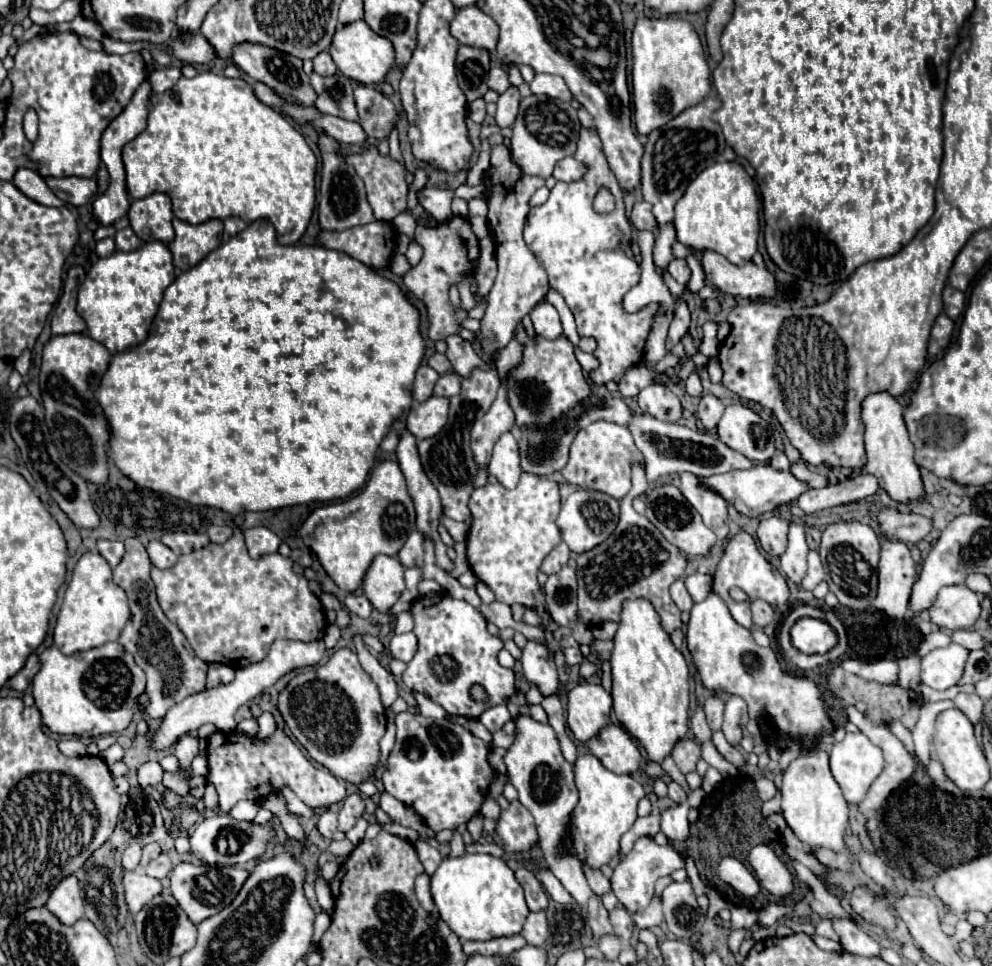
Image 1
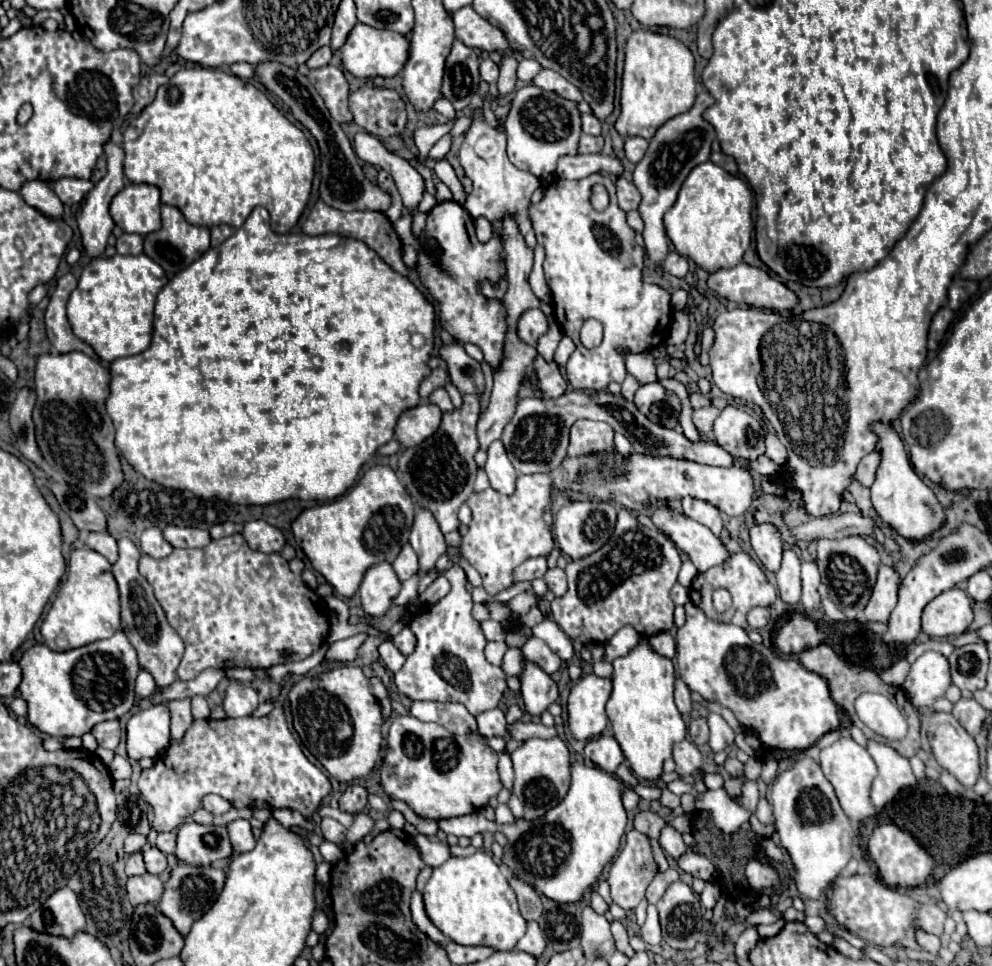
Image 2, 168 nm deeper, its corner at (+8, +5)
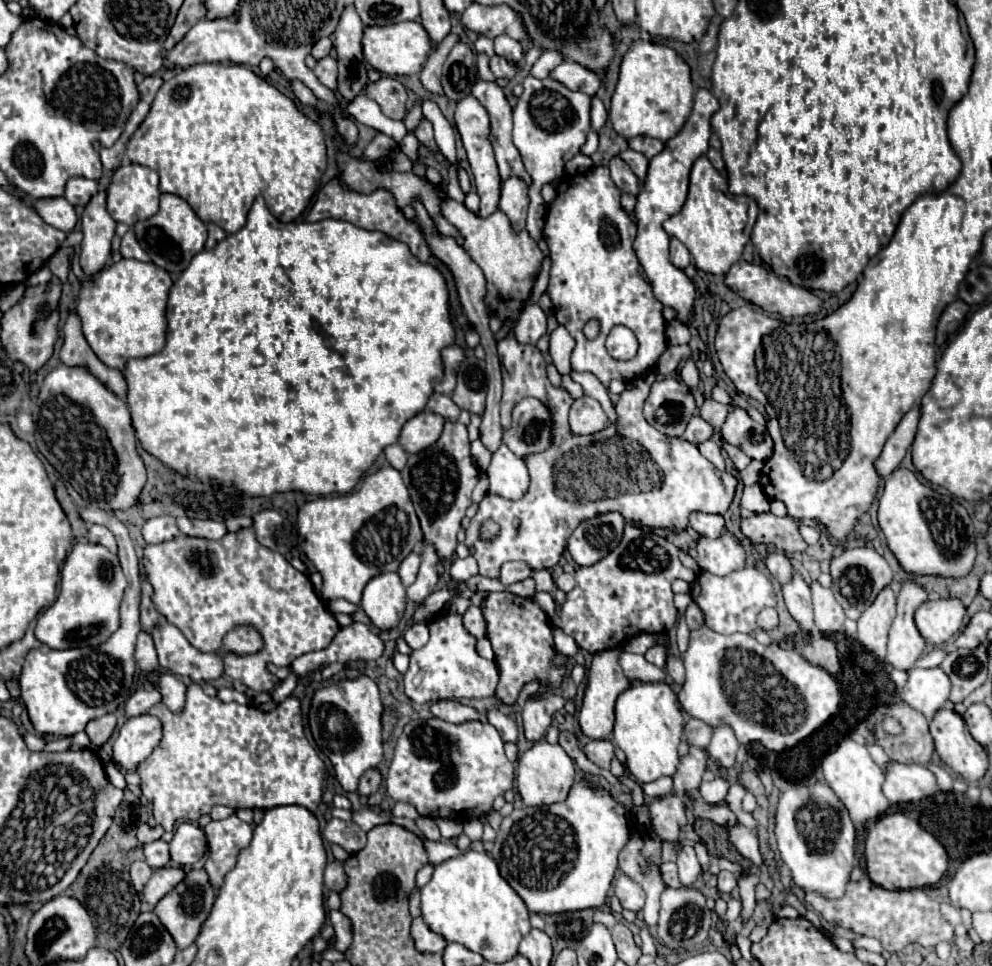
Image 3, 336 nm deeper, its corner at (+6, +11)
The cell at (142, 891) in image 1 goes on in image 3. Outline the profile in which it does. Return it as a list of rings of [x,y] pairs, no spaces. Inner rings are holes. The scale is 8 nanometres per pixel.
[[[166,866],[166,868],[158,868],[154,870],[152,878],[148,880],[148,884],[144,886],[144,896],[142,900],[148,902],[150,906],[156,906],[156,902],[166,896],[178,882],[182,882],[184,878],[184,870],[182,868],[172,868],[172,866]]]

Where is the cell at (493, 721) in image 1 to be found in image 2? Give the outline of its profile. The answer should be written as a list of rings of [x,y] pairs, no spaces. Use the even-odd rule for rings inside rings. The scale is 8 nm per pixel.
[[[500,708],[480,712],[476,716],[476,722],[478,722],[478,732],[482,736],[504,736],[506,734],[506,716]]]

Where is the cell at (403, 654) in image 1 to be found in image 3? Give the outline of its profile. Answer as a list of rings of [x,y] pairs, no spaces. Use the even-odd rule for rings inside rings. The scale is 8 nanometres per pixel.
[[[412,624],[410,628],[406,628],[404,640],[408,642],[408,646],[412,650],[422,648],[428,642],[428,626],[426,624]]]

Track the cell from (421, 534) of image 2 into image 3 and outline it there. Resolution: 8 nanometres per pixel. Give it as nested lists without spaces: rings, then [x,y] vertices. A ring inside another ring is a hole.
[[[424,542],[418,544],[418,552],[422,556],[422,564],[420,564],[420,572],[416,582],[408,588],[408,600],[414,602],[416,606],[420,606],[438,586],[438,574],[436,574],[436,550],[432,546],[426,546]]]

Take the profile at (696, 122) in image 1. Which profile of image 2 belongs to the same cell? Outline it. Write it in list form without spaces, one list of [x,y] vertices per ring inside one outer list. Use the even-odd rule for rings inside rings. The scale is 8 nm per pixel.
[[[700,92],[694,106],[688,112],[678,114],[678,116],[670,118],[668,122],[664,122],[656,130],[656,134],[648,140],[648,150],[646,150],[644,158],[634,168],[632,182],[642,194],[642,202],[640,202],[638,212],[644,220],[642,236],[644,236],[644,244],[646,244],[646,254],[656,266],[660,266],[660,262],[668,254],[668,238],[666,238],[662,218],[664,218],[666,210],[676,202],[678,190],[680,190],[684,178],[688,176],[688,172],[696,164],[702,164],[710,158],[710,146],[716,138],[716,132],[714,132],[712,124],[708,124],[702,118],[702,112],[710,104],[714,104],[714,98],[708,92]]]

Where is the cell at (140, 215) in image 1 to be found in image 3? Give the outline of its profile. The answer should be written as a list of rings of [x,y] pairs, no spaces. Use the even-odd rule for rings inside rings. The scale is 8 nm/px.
[[[126,164],[118,166],[110,178],[110,184],[106,188],[106,210],[116,222],[134,226],[136,222],[148,220],[158,212],[158,198],[160,198],[158,174],[140,164]]]

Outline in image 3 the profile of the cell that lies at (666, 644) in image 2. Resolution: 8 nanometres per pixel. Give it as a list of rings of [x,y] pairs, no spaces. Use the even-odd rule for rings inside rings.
[[[660,644],[652,646],[646,652],[646,660],[652,662],[652,664],[656,664],[656,666],[660,666],[660,668],[664,668],[666,666],[666,650],[664,650],[664,646],[660,646]]]

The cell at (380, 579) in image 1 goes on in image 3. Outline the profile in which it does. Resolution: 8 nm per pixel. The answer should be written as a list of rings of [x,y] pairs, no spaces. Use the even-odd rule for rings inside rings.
[[[396,572],[372,578],[362,594],[362,610],[378,630],[398,626],[406,610],[406,588]]]

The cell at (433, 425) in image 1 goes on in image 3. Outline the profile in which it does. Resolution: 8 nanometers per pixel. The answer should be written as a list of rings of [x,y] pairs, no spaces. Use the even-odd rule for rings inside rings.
[[[424,410],[404,424],[398,444],[408,454],[418,454],[418,450],[426,450],[426,446],[432,446],[440,438],[444,422],[446,420],[442,416]]]

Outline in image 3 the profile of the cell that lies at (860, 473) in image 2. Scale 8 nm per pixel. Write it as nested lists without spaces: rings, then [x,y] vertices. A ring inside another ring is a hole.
[[[916,404],[902,418],[902,422],[894,430],[894,434],[884,444],[884,450],[882,450],[880,458],[876,460],[876,470],[882,478],[888,478],[896,470],[896,466],[902,462],[902,458],[906,456],[908,448],[914,442],[914,436],[916,436],[916,430],[918,430],[918,420],[920,420],[920,406]]]

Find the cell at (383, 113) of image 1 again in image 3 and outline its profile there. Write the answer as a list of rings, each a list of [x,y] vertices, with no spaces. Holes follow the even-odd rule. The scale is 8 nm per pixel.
[[[382,76],[378,82],[370,82],[366,86],[366,96],[372,98],[384,116],[392,120],[404,120],[406,116],[406,88],[390,78]]]

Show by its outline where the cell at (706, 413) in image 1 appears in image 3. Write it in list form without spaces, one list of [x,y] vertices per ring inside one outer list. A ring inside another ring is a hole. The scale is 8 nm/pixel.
[[[692,416],[692,420],[690,420],[686,432],[682,434],[682,438],[684,438],[686,442],[700,444],[700,442],[706,442],[706,440],[712,436],[712,432],[714,432],[714,430],[712,430],[712,426],[710,426],[706,420],[702,420],[700,416]]]

